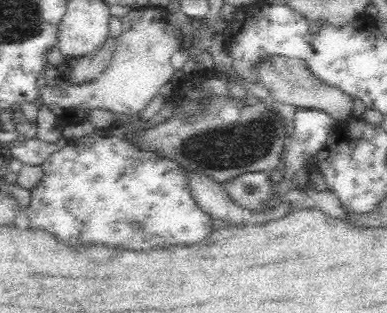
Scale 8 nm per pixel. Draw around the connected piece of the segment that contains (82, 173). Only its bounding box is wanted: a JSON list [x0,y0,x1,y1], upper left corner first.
[25,134,214,248]

